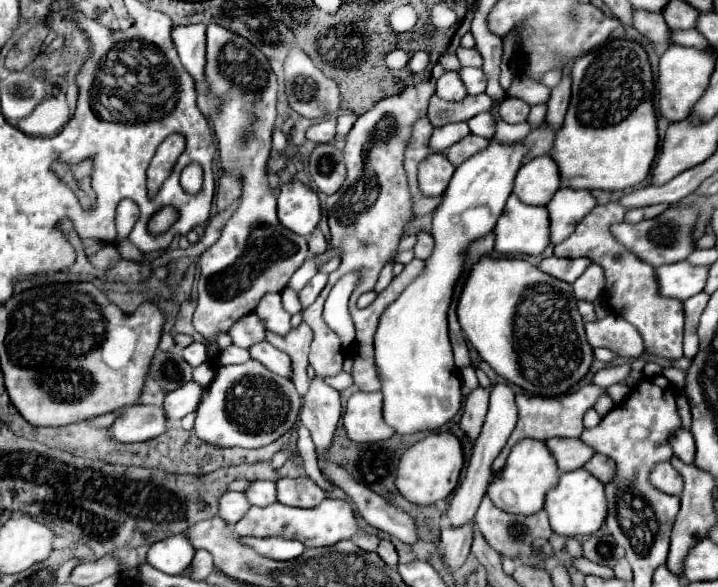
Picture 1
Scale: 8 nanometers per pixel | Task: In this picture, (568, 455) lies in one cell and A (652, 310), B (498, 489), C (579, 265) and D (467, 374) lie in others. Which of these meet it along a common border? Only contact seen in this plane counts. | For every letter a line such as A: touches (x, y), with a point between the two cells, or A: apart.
A: apart
B: touches (553, 457)
C: apart
D: apart

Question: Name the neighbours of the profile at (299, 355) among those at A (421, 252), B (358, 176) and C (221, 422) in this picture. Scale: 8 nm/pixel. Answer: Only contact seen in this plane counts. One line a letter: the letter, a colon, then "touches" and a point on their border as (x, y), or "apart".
A: apart
B: touches (311, 340)
C: touches (295, 387)

